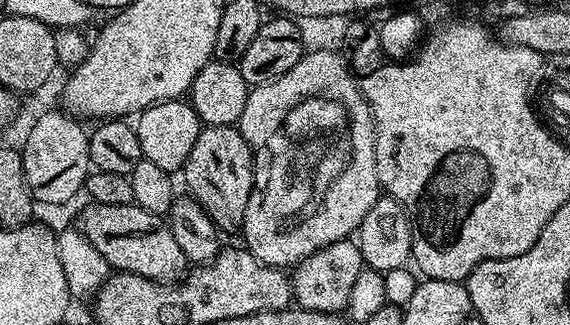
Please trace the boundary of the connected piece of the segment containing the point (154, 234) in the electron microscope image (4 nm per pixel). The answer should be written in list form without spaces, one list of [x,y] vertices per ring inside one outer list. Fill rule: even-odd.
[[[91,202],[85,205],[80,212],[79,231],[83,232],[90,246],[94,246],[94,250],[106,258],[109,269],[133,272],[153,282],[175,281],[185,271],[182,246],[178,246],[174,234],[168,229],[165,217],[150,214],[135,202],[126,206],[106,206]]]

